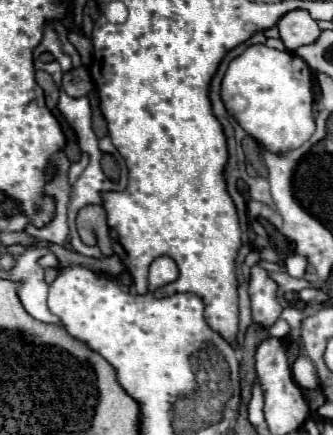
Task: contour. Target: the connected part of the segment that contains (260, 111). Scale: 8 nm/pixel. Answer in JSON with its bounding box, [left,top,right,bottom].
[221,45,315,155]

